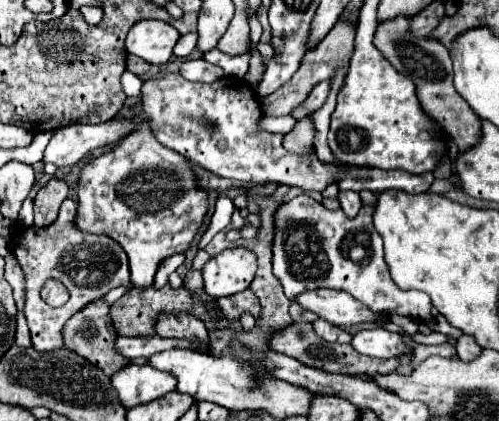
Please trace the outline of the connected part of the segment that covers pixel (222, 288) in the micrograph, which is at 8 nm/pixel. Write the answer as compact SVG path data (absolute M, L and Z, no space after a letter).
M227 248L203 266L205 292L213 298L231 296L249 288L257 272L257 254L251 248Z

